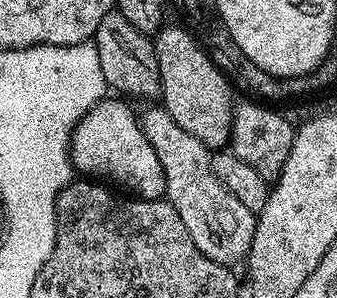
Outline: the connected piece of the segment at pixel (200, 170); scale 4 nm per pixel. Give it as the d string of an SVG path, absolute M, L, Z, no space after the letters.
M164 109L141 112L142 132L148 137L166 178L164 198L180 213L188 237L196 244L196 249L217 263L234 265L237 259L245 260L254 240L255 212L250 211L212 173L211 148L205 147L192 133L184 133L176 121Z

